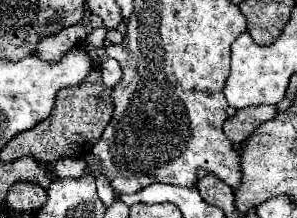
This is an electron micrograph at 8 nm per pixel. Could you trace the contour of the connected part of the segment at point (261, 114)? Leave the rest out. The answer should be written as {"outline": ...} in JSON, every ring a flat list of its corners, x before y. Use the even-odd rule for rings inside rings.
{"outline":[[252,106,242,108,238,114,230,116,224,122,224,134,230,142,242,144,262,122,272,120,276,116,276,106]]}

